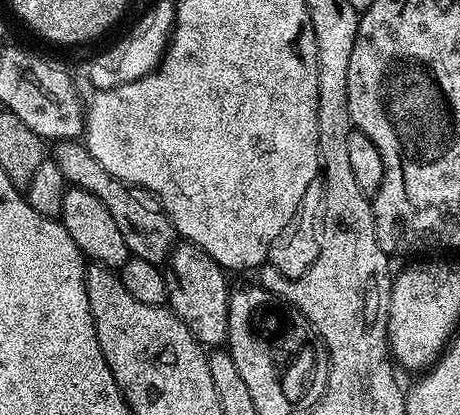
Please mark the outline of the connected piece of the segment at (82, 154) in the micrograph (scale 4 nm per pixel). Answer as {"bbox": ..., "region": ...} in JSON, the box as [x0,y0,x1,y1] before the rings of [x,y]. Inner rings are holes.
{"bbox":[56,140,176,263],"region":[[[66,140],[59,146],[62,147],[58,150],[56,161],[67,183],[70,186],[79,186],[84,192],[92,192],[92,196],[96,196],[96,200],[101,200],[104,208],[112,212],[112,220],[116,220],[116,228],[120,228],[120,236],[124,236],[124,244],[128,244],[131,255],[140,260],[165,263],[176,245],[176,231],[158,199],[147,193],[143,193],[142,198],[133,198],[129,194],[131,191],[127,183],[104,172],[104,168],[100,168],[97,160],[86,151],[85,145],[74,140]]]}

